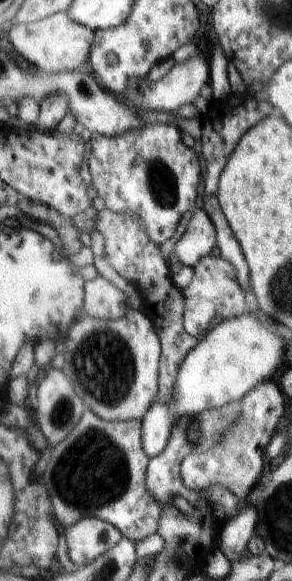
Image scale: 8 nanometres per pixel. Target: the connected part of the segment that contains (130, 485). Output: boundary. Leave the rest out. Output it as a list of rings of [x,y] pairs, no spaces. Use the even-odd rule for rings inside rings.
[[[86,407],[80,421],[58,445],[51,449],[42,482],[49,495],[53,515],[62,527],[70,527],[82,518],[97,517],[99,520],[117,527],[124,537],[134,543],[144,541],[146,537],[158,532],[159,521],[170,501],[160,501],[146,487],[146,468],[150,461],[144,451],[141,436],[141,421],[108,421],[98,417]]]

